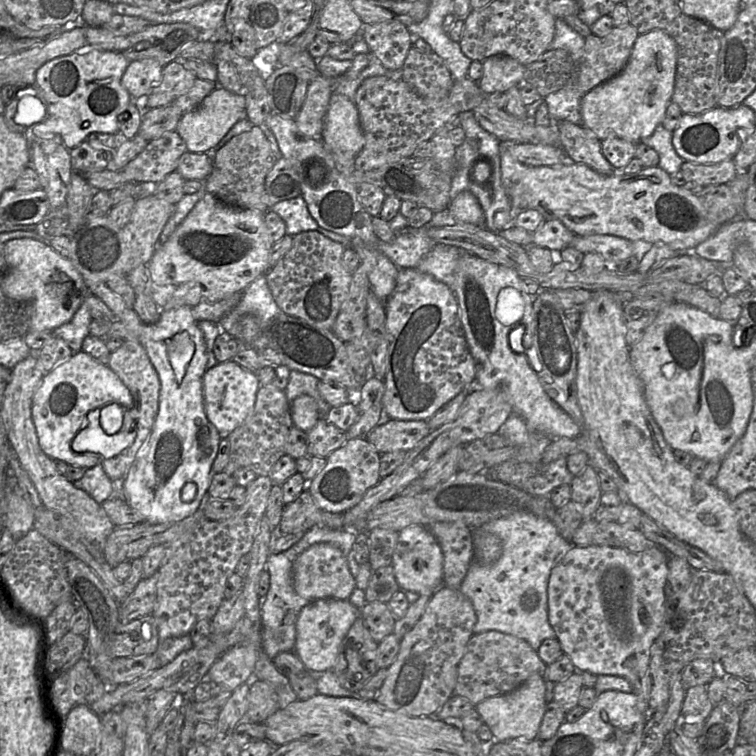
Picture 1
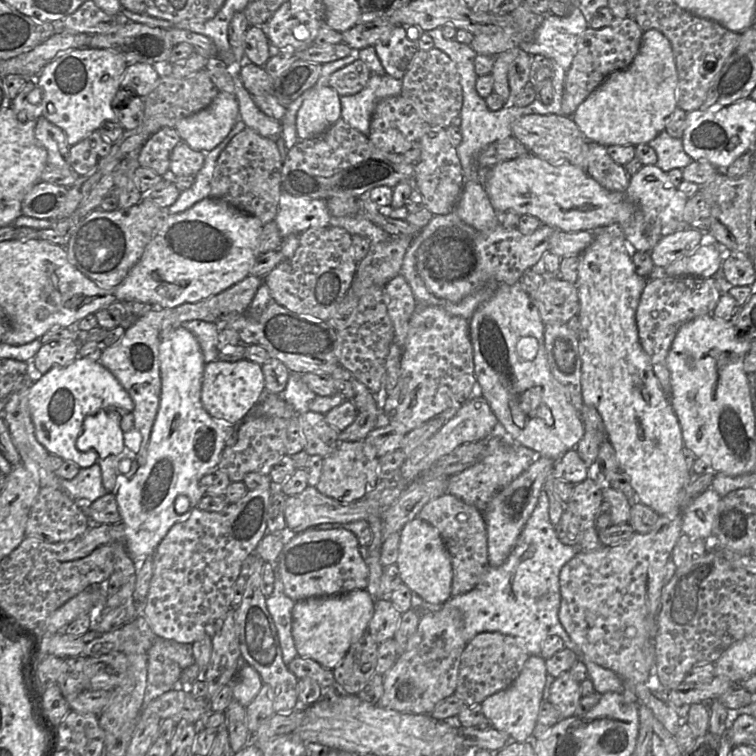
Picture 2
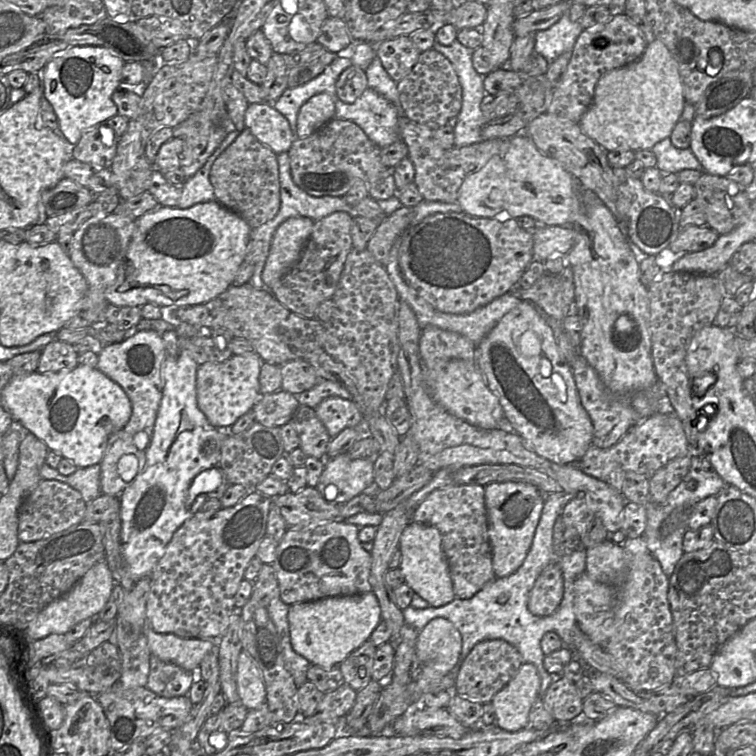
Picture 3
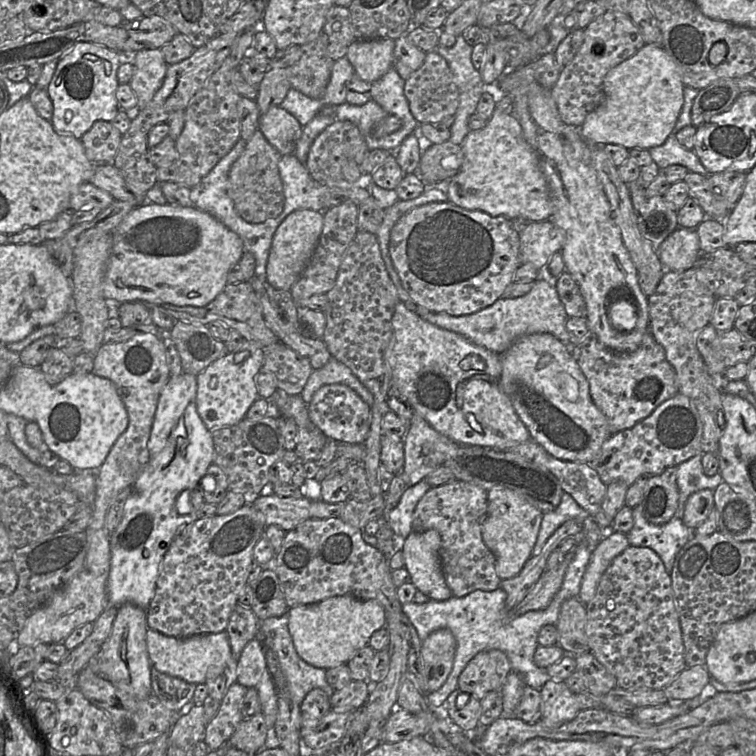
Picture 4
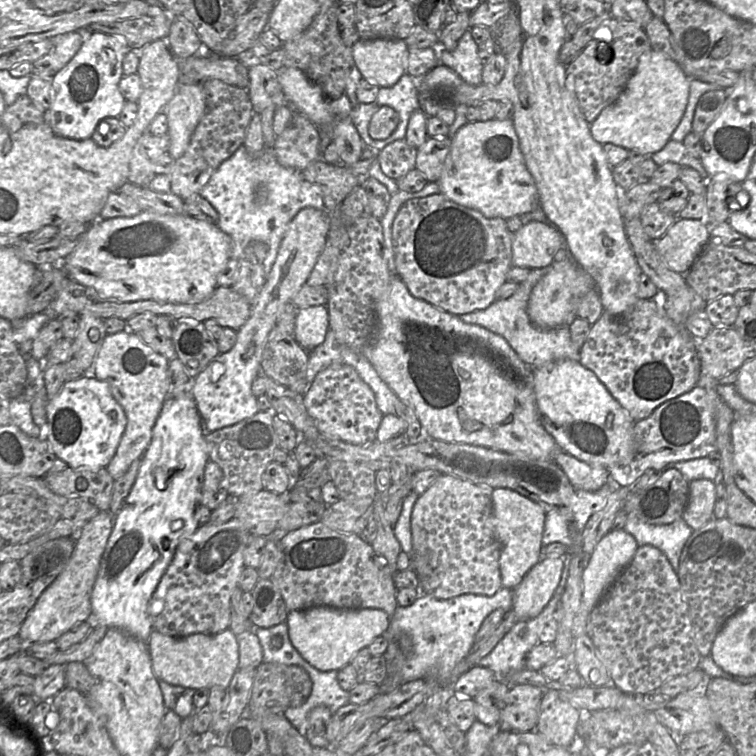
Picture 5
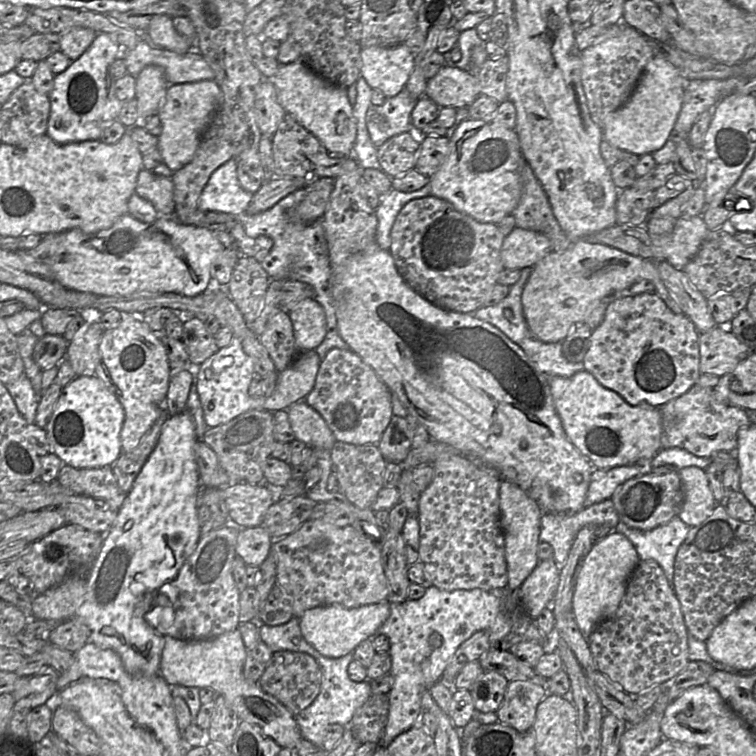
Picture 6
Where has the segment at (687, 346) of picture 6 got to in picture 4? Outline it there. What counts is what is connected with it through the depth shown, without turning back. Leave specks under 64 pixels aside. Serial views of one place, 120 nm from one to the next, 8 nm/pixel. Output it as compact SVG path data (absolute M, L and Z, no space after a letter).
M650 330L644 334L639 347L632 352L612 351L588 331L582 342L571 346L571 354L589 383L589 392L594 404L607 419L611 435L633 427L648 417L659 404L678 393L674 368L668 362L664 348L655 340Z

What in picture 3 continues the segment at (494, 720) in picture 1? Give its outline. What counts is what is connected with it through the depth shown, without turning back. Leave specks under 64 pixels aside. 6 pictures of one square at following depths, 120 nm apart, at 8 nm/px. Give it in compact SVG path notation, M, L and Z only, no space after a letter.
M523 663L516 675L491 700L496 725L508 732L529 726L529 713L539 697L540 675L532 663Z

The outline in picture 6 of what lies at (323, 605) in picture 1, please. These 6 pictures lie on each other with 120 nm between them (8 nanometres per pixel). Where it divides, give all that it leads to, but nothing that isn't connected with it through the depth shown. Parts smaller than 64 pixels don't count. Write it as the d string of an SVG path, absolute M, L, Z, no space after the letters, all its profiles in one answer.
M383 601L377 604L358 608L345 608L342 605L318 606L309 609L299 618L303 638L321 655L327 658L340 658L354 652L365 639L373 638L379 627L390 615L390 603Z

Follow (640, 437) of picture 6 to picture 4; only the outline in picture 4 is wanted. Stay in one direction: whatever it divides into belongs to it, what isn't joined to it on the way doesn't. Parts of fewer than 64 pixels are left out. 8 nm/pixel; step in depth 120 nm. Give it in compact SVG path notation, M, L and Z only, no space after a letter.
M535 333L520 338L499 355L502 366L502 389L527 427L531 439L558 459L590 463L611 434L607 419L594 404L589 392L589 383L569 347L551 333Z

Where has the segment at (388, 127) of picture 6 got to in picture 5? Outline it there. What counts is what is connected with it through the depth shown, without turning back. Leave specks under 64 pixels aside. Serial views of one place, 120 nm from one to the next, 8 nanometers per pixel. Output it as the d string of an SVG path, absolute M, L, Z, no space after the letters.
M404 74L398 82L390 88L379 88L377 98L371 104L357 104L353 109L377 112L381 107L392 108L398 115L398 125L395 131L387 138L388 145L405 138L411 115L419 109L417 80Z

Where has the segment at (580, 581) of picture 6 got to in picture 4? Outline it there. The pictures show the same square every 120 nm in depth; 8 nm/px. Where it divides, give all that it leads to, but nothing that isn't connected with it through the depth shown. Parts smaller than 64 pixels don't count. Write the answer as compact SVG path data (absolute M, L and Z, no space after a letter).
M614 531L603 538L591 553L578 598L587 604L595 595L599 581L612 560L629 546L625 534Z

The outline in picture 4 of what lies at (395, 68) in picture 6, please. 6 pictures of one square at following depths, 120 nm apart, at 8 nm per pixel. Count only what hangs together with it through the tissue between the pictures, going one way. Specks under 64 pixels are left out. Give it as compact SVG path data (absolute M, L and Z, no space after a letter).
M354 40L346 56L355 73L372 84L380 79L393 65L395 40Z

